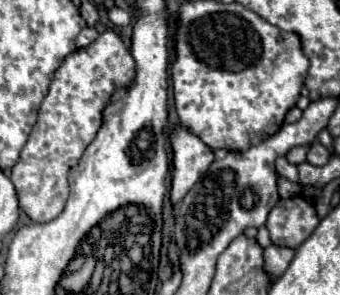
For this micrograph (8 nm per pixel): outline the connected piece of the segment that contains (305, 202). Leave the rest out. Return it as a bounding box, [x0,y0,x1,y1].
[267,195,319,249]

